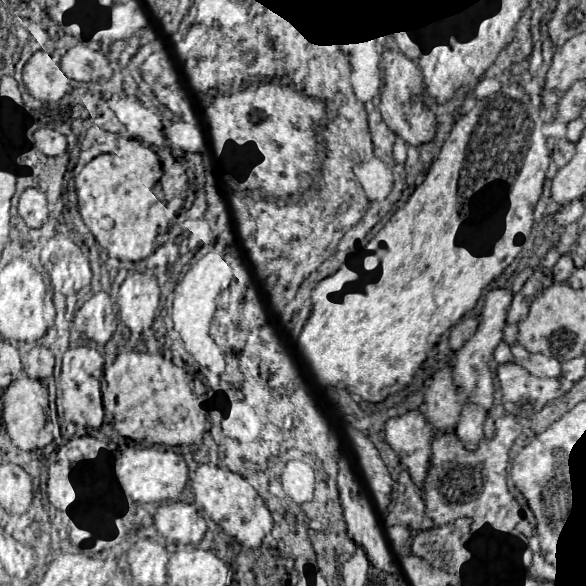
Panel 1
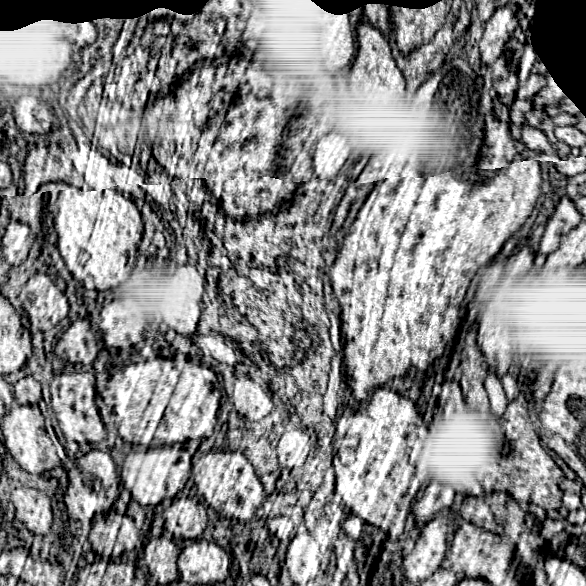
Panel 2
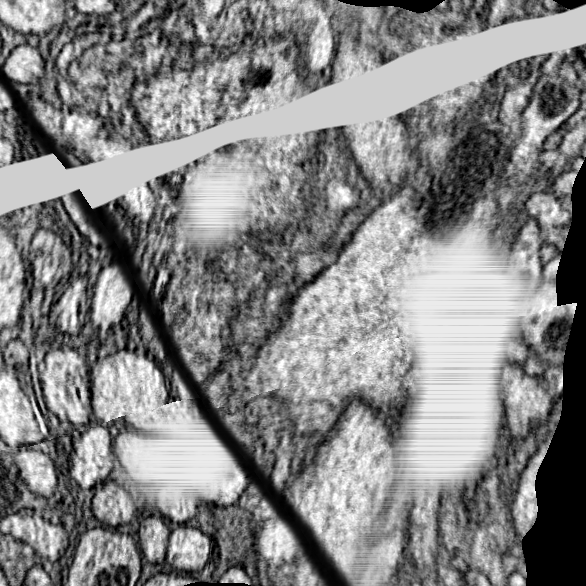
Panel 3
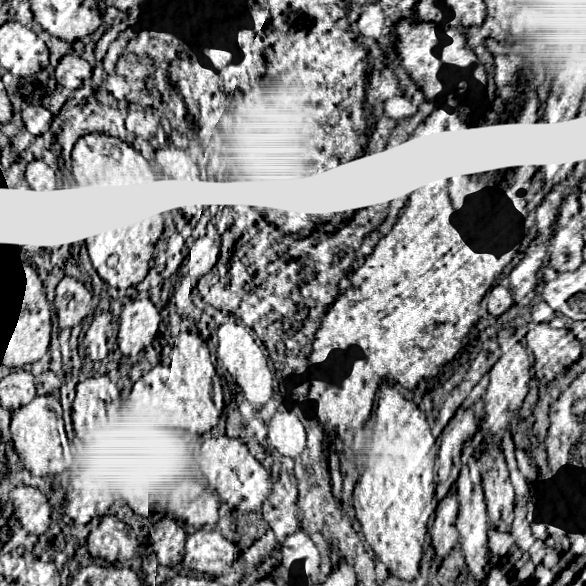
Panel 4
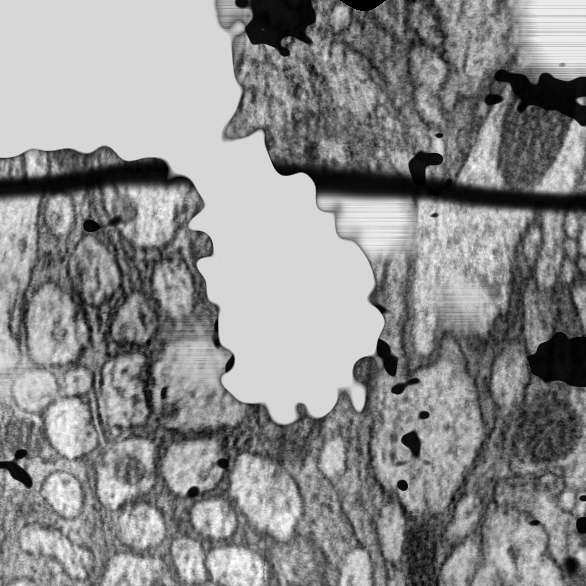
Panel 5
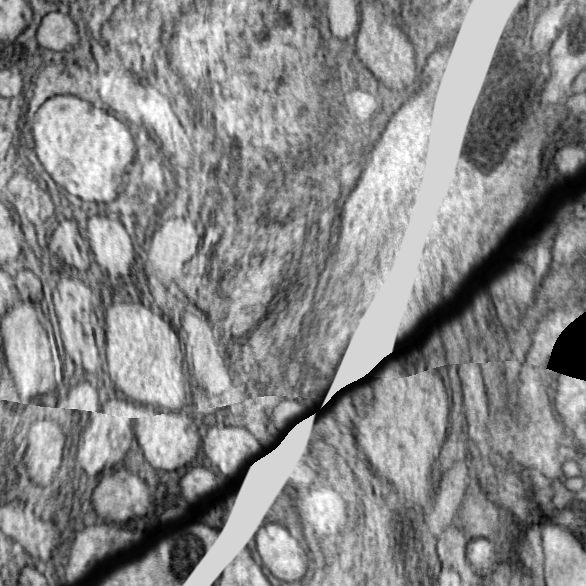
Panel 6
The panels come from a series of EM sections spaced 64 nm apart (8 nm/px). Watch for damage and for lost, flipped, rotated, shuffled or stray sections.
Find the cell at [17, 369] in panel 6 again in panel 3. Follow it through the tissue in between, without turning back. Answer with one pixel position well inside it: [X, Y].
[9, 402]

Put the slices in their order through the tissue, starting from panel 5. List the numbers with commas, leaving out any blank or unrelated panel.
5, 1, 2, 6, 3, 4

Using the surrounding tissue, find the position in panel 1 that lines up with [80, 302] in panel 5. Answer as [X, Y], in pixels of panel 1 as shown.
[49, 286]

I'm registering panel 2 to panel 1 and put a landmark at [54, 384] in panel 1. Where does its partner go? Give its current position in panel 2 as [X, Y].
[47, 410]

